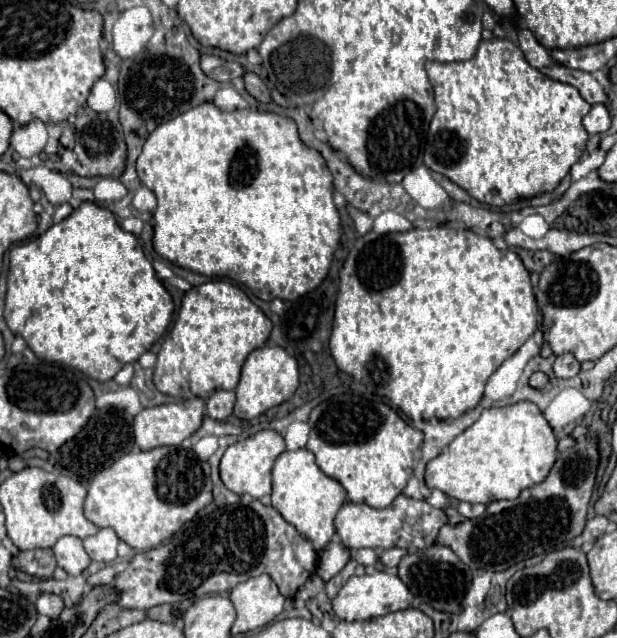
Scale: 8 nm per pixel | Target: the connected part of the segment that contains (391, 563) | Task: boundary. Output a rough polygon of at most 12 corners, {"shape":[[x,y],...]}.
{"shape":[[390,548],[380,554],[380,562],[394,570],[406,550]]}

